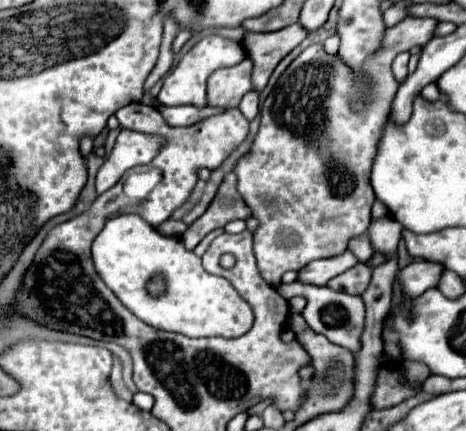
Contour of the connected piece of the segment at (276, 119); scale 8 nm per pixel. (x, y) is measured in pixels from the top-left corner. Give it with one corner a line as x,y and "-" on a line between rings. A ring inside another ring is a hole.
407,16
403,18
399,24
387,28
383,32
383,40
381,40
381,46
375,50
375,54
371,54
363,66
361,66
361,72
359,78
361,84
357,84
357,78
355,78
355,72
351,72
353,68
345,64
345,60
339,56
339,54
329,54
325,52
323,44
313,44
309,48
305,48
291,64
289,68
281,74
281,78
277,80
273,92
267,96
267,100
263,102
263,116
261,116
261,126
259,126
259,132
255,136
253,142
263,142
263,146
251,146
250,150
237,160
233,172
237,174
237,192
241,194
241,198
245,200
245,204
251,208
251,216
257,218
259,226
255,230
255,236
253,236
253,252
255,252
255,258
257,258
257,268
263,276
263,280
267,280
271,286
279,286
281,284
281,276
287,272
287,270
295,270
299,272
307,262
313,262
313,260
319,260
319,258
333,258
333,256
339,256
345,252
347,248
347,240
355,234
363,234
367,230
367,222
371,222
371,204
373,204
373,188
371,188
371,182
369,182
369,176
371,176
371,164
373,164
373,156
375,156
375,146
377,146
377,140
379,140
379,134
383,130
383,124
387,120
387,112
389,112
389,106
395,98
395,90
399,88
399,82
395,80
393,72
391,72
391,62
393,58
399,54
399,52
405,52
405,50
411,50
413,46
425,46
429,40
431,40
431,30
435,30
437,26
437,20
433,18
413,18
413,16
-
359,90
367,90
367,96
365,100
359,100
357,98
357,92

